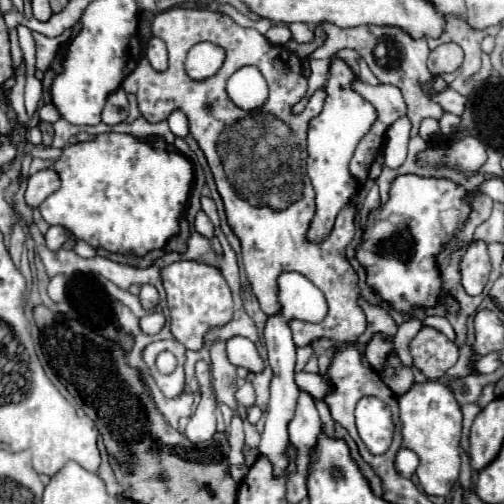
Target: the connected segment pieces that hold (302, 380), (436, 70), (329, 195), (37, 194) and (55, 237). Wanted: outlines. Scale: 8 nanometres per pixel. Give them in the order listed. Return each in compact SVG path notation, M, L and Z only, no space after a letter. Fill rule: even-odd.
M301 371L301 373L295 375L295 381L297 381L299 389L309 391L313 395L313 399L317 399L317 401L323 401L335 389L331 379L327 375L319 375L319 373L305 373L305 371Z
M445 43L431 51L427 65L433 75L441 75L441 73L457 71L461 63L463 63L463 49L457 43Z
M339 57L331 59L327 85L325 85L325 105L317 117L309 121L309 133L307 133L307 175L311 179L311 185L317 193L317 213L313 219L313 225L309 229L311 241L321 241L329 229L333 227L333 221L337 213L353 199L353 195L359 191L359 181L349 173L349 159L353 155L355 145L359 139L371 129L371 125L377 119L375 107L365 101L355 89L353 81L357 79L355 71Z
M43 169L29 177L25 199L31 207L39 207L41 201L45 201L53 191L57 191L61 185L61 179L55 169Z
M53 225L53 227L49 227L49 231L45 233L47 247L49 247L51 251L57 251L57 249L63 247L63 243L65 243L71 235L73 235L73 233L71 233L69 229L65 229L63 225Z

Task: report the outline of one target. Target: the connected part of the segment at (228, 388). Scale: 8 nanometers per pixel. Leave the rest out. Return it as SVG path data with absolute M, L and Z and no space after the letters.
M215 341L211 347L211 361L213 361L213 387L217 391L217 399L227 403L233 411L237 411L237 403L233 399L235 395L235 367L227 361L227 353L225 353L225 341Z

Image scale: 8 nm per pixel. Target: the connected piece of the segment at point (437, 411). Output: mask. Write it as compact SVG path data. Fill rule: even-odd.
M443 381L413 383L407 393L397 395L397 401L401 407L403 447L413 449L421 459L417 467L419 485L427 495L449 495L459 477L459 439L463 427L463 413L453 391Z

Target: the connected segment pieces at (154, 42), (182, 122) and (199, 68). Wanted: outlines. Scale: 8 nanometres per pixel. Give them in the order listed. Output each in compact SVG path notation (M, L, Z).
M151 37L151 41L147 43L145 57L155 71L165 71L167 69L167 47L159 37Z
M173 111L167 121L169 121L169 129L177 137L187 137L189 135L189 121L187 121L187 117L185 117L183 111Z
M197 43L189 49L185 69L187 75L195 81L203 81L213 77L225 61L225 49L213 43Z

